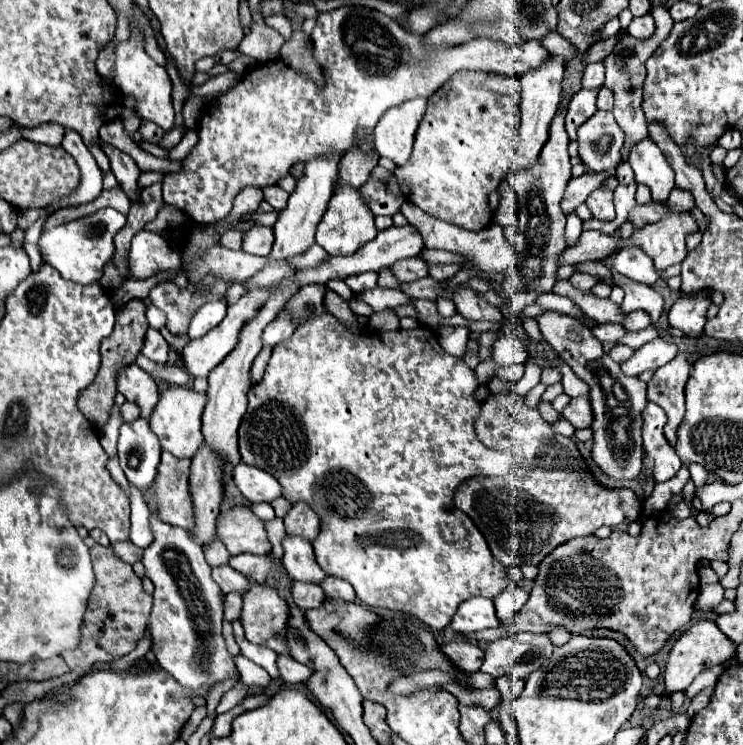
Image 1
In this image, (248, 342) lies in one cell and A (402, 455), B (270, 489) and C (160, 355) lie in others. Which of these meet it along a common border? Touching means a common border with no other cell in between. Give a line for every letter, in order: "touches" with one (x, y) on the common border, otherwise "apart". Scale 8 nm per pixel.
A: touches (240, 422)
B: touches (233, 468)
C: apart

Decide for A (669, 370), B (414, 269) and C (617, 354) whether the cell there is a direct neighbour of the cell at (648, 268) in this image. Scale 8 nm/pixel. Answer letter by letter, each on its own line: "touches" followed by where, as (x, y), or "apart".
A: apart
B: apart
C: apart

